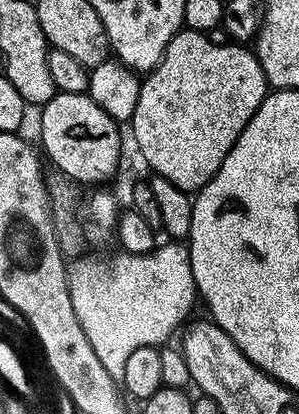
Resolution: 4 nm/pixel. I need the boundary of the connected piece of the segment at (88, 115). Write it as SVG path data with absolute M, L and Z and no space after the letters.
M58 94L46 104L40 107L39 114L41 114L41 146L44 157L49 158L66 174L69 178L74 178L77 182L101 182L97 184L105 184L105 181L112 176L117 170L117 165L121 162L121 130L122 127L111 116L107 116L107 112L103 112L103 108L99 108L99 104L95 104L95 100L91 100L88 94Z

